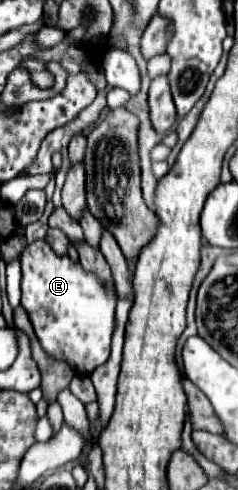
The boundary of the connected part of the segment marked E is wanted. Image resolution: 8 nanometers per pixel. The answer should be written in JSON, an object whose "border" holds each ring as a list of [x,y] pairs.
{"border":[[[47,241],[29,243],[21,255],[21,307],[27,311],[41,347],[55,359],[67,361],[79,373],[91,373],[107,363],[115,329],[117,293],[69,257],[59,257]]]}

